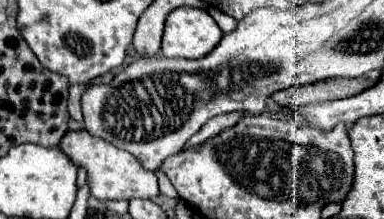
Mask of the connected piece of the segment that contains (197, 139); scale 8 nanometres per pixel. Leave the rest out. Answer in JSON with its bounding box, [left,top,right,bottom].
[186,111,243,147]

